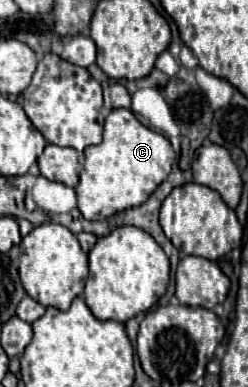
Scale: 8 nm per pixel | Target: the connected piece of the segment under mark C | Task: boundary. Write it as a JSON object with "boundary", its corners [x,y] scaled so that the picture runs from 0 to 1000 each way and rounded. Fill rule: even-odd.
{"boundary":[[[452,284],[427,300],[419,362],[339,388],[339,434],[306,481],[315,543],[347,568],[427,568],[435,558],[548,537],[677,460],[702,424],[702,388],[677,357],[589,331],[524,284]]]}

